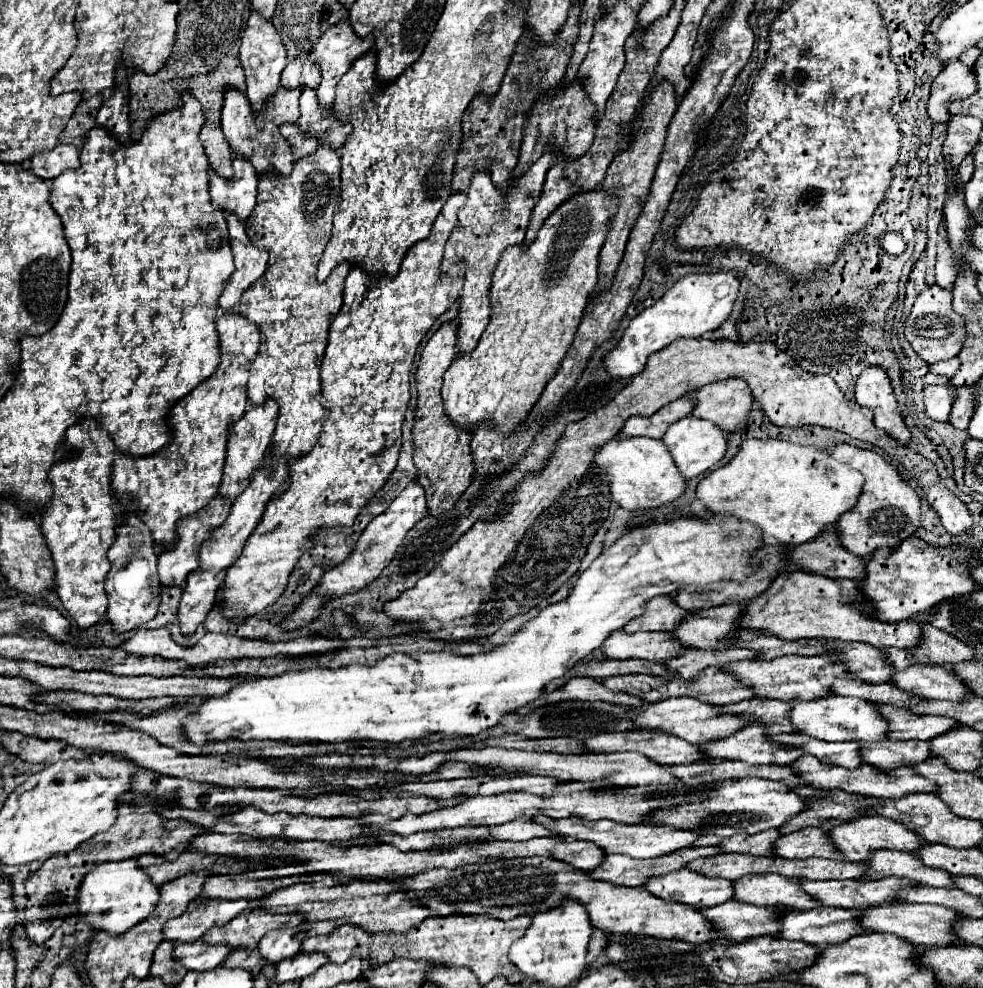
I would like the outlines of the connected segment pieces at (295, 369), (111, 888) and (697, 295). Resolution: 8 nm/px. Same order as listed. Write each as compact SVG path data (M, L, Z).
M318 145L316 153L314 155L308 155L304 159L300 159L298 163L294 163L294 171L292 175L284 177L284 175L264 175L260 177L260 185L258 185L258 203L256 203L256 209L252 211L252 217L244 223L246 227L246 233L250 237L250 241L258 247L258 249L266 249L270 259L268 259L268 269L264 273L264 277L254 285L250 287L242 299L240 299L240 305L238 305L238 313L242 317L248 317L250 323L256 323L258 329L260 329L260 351L258 351L258 357L254 359L252 367L250 367L250 379L248 379L248 399L252 405L262 405L266 403L268 399L274 399L278 403L278 423L276 423L276 431L274 431L274 439L272 439L272 445L274 449L278 449L278 453L282 453L282 457L290 457L292 461L298 459L300 455L306 455L310 453L310 447L314 447L318 443L318 437L320 437L322 431L322 423L328 415L328 411L322 407L322 391L320 391L320 366L322 357L324 357L324 349L326 349L326 343L328 343L328 329L330 329L330 323L332 319L338 315L340 307L342 307L342 291L344 291L344 285L318 285L318 279L316 279L316 265L318 265L318 257L322 257L322 251L330 239L330 231L332 231L332 217L334 213L338 211L338 205L340 205L340 157L336 151L332 151L330 147L326 145Z
M124 859L124 861L118 861L118 865L120 865L120 871L114 871L114 877L110 877L110 873L104 875L104 869L100 869L98 879L86 879L82 885L84 891L80 889L80 899L78 899L78 905L82 911L80 921L86 921L96 929L112 935L120 935L130 927L138 925L140 921L144 921L154 911L160 899L160 889L142 871L142 867L138 867L136 859Z
M734 271L722 273L702 273L702 275L686 275L676 281L664 297L652 307L644 309L638 317L634 317L624 331L622 341L610 351L604 359L606 369L616 377L634 377L644 371L646 361L652 353L668 347L676 339L684 337L702 337L718 329L732 313L736 295L740 287L740 277Z

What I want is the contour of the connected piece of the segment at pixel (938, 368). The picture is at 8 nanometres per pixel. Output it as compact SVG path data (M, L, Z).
M952 357L952 359L948 359L948 361L940 361L940 363L930 365L930 371L932 371L932 373L940 373L940 375L946 375L946 377L952 377L958 369L960 369L958 357Z

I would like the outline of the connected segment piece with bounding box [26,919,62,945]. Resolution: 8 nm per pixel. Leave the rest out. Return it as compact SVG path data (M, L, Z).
M54 919L54 921L46 921L46 923L40 923L40 925L34 925L34 923L26 923L26 933L28 933L28 937L34 941L34 943L38 943L38 945L42 945L58 927L62 925L62 921L58 921L58 919Z

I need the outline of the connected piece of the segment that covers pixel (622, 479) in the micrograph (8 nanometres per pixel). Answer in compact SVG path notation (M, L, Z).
M614 439L606 443L602 449L598 449L594 461L608 473L612 501L626 511L648 511L664 507L686 491L686 479L678 473L678 467L674 465L670 451L660 439Z

